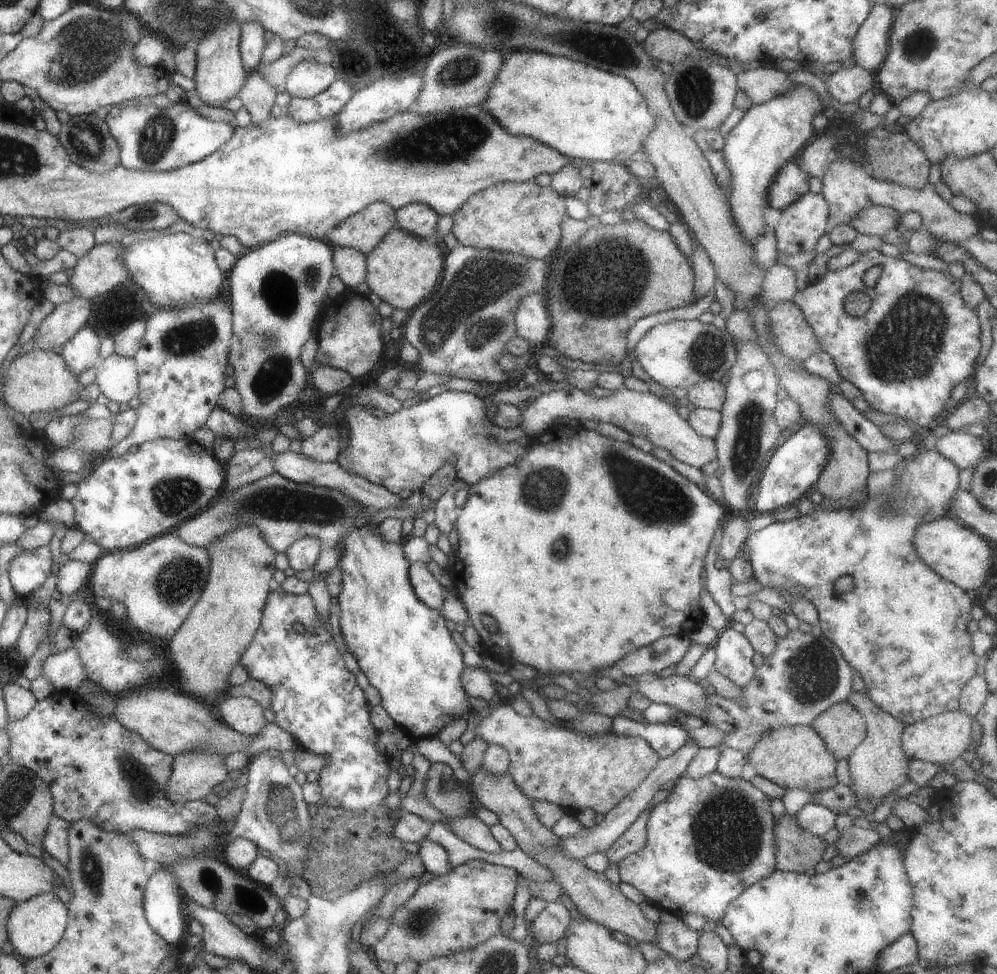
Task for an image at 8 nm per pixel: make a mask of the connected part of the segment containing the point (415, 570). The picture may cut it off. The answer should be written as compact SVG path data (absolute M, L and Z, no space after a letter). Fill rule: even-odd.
M421 561L411 563L408 568L408 579L417 600L429 608L438 610L444 601L442 594L445 590L433 578L426 563Z

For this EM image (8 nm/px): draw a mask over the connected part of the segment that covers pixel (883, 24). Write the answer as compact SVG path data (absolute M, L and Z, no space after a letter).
M873 3L867 18L859 25L851 40L850 58L854 65L870 73L882 63L886 53L887 35L895 10L884 4Z

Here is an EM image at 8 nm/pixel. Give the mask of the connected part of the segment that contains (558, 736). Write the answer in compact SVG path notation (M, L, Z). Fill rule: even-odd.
M500 705L483 717L473 730L474 738L484 740L489 745L502 746L508 752L506 773L513 779L519 790L530 800L543 800L559 805L567 813L574 815L585 809L604 815L619 804L649 774L660 758L658 754L639 737L616 735L610 730L599 737L581 736L561 726L554 726L536 715L517 715L510 705Z

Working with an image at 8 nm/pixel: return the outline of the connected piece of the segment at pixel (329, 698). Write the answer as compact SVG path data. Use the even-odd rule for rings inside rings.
M272 586L262 608L260 625L238 663L251 679L262 682L271 691L272 722L289 732L299 748L328 758L328 765L318 772L321 792L317 804L358 813L383 802L388 793L388 758L377 752L379 732L369 720L369 705L355 675L345 669L329 626L320 624L312 598L306 592L292 595ZM295 623L303 626L300 633L292 629Z

